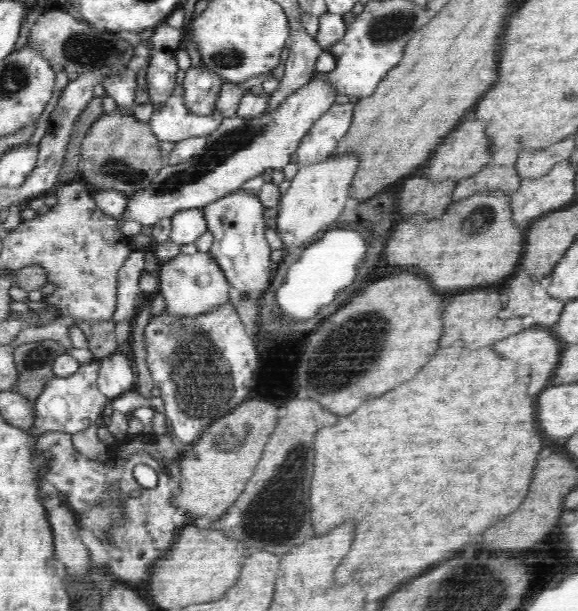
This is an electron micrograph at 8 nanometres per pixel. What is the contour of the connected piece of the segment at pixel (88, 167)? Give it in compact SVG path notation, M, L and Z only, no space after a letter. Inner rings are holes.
M117 107L93 123L82 141L80 156L81 177L102 190L114 190L128 198L147 190L164 165L159 151L159 138L148 122L137 120L133 108Z

